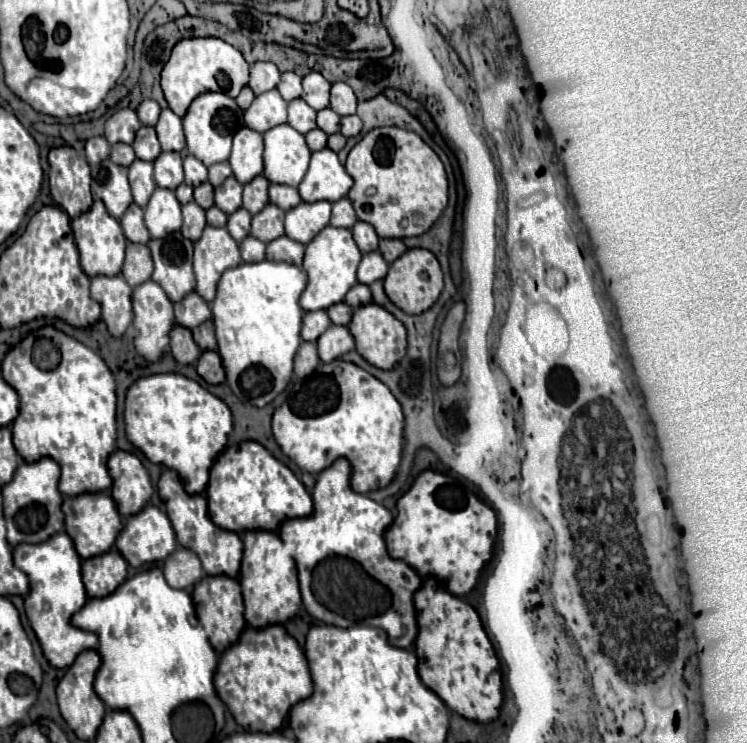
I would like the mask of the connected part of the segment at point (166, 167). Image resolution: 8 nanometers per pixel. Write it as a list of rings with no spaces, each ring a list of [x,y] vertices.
[[[161,153],[153,161],[153,177],[159,187],[177,189],[183,183],[183,155],[181,153]]]

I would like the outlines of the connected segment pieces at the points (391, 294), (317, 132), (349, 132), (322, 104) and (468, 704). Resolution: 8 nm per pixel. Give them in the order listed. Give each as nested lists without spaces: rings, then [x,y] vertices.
[[[407,249],[399,259],[395,259],[389,265],[389,273],[383,279],[385,285],[385,293],[387,297],[405,313],[417,315],[427,311],[437,297],[441,295],[443,289],[443,273],[439,267],[439,261],[435,259],[435,255],[427,249]]]
[[[313,129],[305,135],[305,141],[309,145],[311,151],[319,151],[319,149],[325,149],[327,147],[327,133],[323,133],[321,129]]]
[[[349,115],[349,117],[341,117],[341,135],[345,137],[355,137],[361,131],[361,119],[357,115]]]
[[[309,73],[303,77],[303,99],[315,111],[329,107],[331,83],[321,73]]]
[[[429,577],[415,591],[415,611],[417,611],[417,637],[415,655],[417,671],[421,681],[455,713],[469,721],[487,723],[499,715],[501,695],[501,667],[495,649],[481,625],[477,611],[451,595]]]

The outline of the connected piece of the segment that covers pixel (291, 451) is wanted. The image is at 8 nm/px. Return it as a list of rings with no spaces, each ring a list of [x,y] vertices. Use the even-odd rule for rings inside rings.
[[[335,359],[331,363],[321,363],[309,377],[297,381],[289,391],[285,403],[273,413],[275,421],[275,441],[281,451],[295,461],[297,467],[319,473],[329,467],[335,459],[345,457],[351,463],[351,487],[357,493],[369,493],[373,489],[385,487],[397,473],[401,463],[401,447],[403,447],[403,411],[389,387],[379,379],[373,379],[361,367],[347,363],[343,359]]]

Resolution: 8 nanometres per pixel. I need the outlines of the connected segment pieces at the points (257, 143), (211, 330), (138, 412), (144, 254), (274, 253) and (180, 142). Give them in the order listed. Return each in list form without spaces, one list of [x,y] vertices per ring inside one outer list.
[[[241,127],[233,135],[233,151],[229,157],[229,165],[233,169],[233,175],[239,183],[249,183],[257,175],[263,173],[263,135]]]
[[[209,319],[209,321],[205,321],[205,323],[201,323],[199,327],[195,327],[193,331],[193,339],[195,339],[195,343],[199,345],[199,349],[201,351],[213,351],[213,349],[217,349],[217,339],[215,339],[215,327],[213,327],[213,321]]]
[[[179,373],[147,375],[137,379],[125,397],[127,439],[145,453],[151,463],[175,469],[191,495],[203,493],[213,459],[225,449],[227,433],[233,429],[229,407],[203,389],[197,381]]]
[[[127,243],[125,249],[125,263],[121,269],[125,281],[131,287],[137,287],[139,283],[147,281],[153,273],[153,261],[149,255],[147,245],[139,245],[139,243]]]
[[[285,235],[273,239],[267,243],[267,259],[269,261],[287,261],[287,263],[293,263],[293,265],[301,265],[303,261],[303,251],[305,247]]]
[[[171,109],[161,111],[155,131],[157,131],[157,139],[159,139],[163,151],[183,151],[185,149],[185,135],[183,135],[181,117],[175,115]]]

